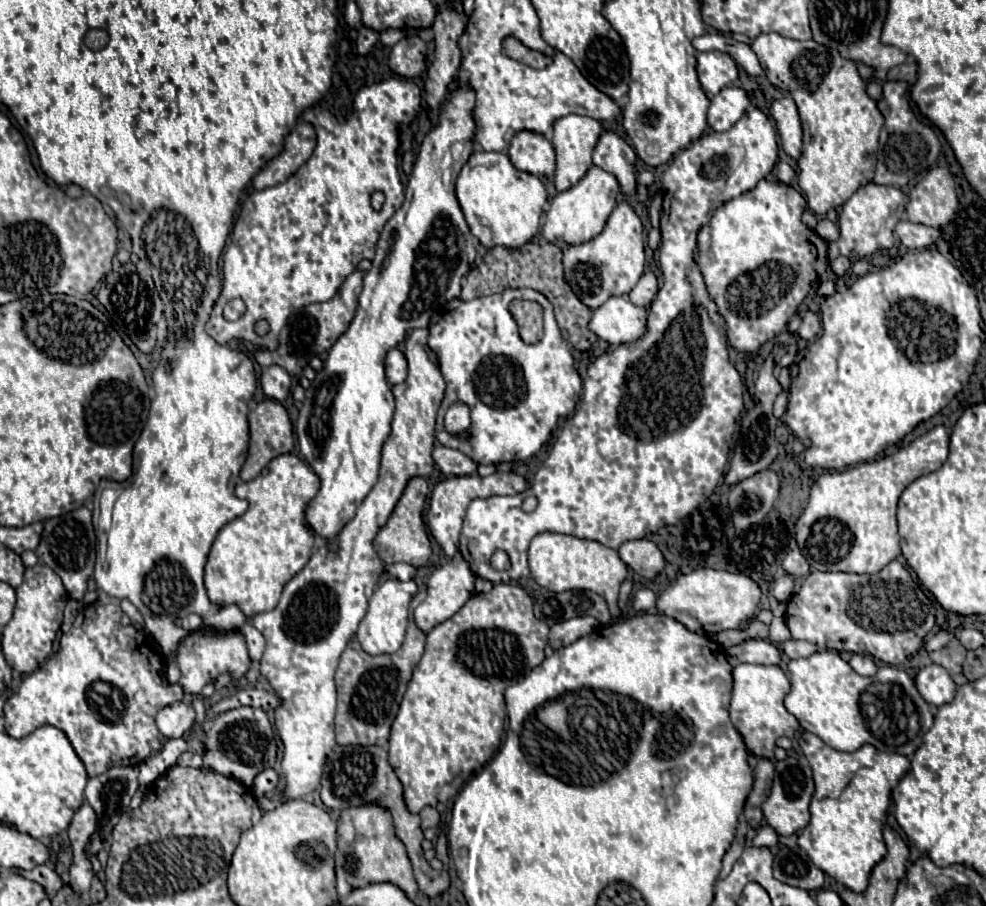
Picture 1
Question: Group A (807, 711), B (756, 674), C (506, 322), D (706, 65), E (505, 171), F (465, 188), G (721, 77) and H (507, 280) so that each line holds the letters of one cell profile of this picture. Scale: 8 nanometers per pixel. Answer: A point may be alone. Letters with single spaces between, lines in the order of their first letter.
A
B
C
D G
E F
H

